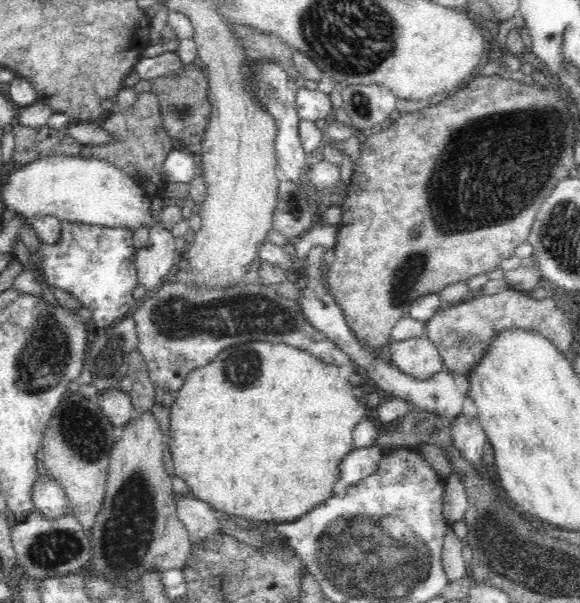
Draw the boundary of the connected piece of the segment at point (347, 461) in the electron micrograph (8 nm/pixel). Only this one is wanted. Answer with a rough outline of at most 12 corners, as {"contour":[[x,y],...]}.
{"contour":[[355,447],[341,462],[341,481],[353,487],[378,470],[386,451]]}

